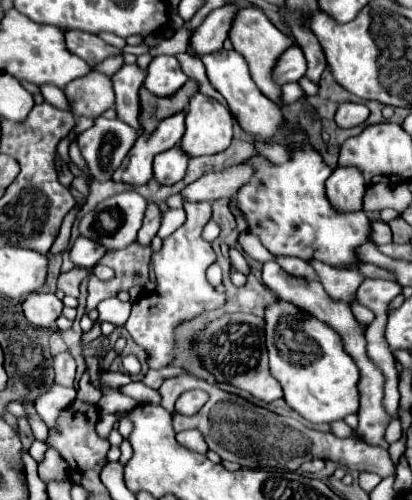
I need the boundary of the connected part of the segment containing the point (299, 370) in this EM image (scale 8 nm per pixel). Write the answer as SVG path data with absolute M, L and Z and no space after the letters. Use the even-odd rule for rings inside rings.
M277 299L265 307L265 345L269 351L271 375L281 383L287 405L311 423L331 423L339 421L359 409L359 367L353 357L343 349L341 335L327 323L315 319L313 315L301 311L297 305Z

